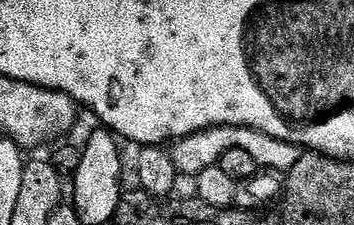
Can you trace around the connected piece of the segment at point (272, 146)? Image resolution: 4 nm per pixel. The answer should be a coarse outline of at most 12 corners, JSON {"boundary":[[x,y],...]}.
{"boundary":[[213,126],[168,153],[197,176],[240,148],[266,172],[285,172],[303,151],[247,126]]}

